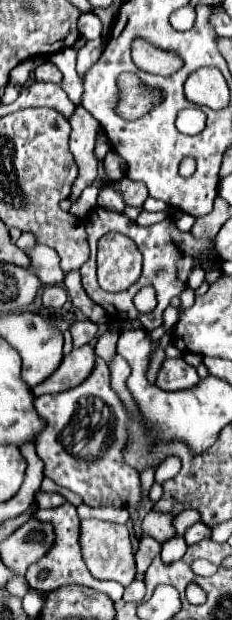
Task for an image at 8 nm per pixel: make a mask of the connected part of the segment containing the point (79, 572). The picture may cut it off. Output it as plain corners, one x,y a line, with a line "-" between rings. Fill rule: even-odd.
62,504
54,510
40,510
40,508
34,508
34,516
36,518
42,518
46,522
52,522
54,528
56,528
56,544
54,548
50,550
50,554
46,554
46,558
42,558
40,562
36,562
34,566
30,566
30,570
26,572
26,580
32,588
40,588
40,590
56,590
56,588
62,588
62,586
68,586
68,584
80,584
80,586
86,586
86,588
94,588
98,592
104,592
108,594
114,602
122,598
124,594
124,588
118,586
118,582
102,582
102,580
96,580
84,560
82,560
82,554
80,554
80,518
76,514
76,506
72,504
-
40,572
46,572
46,578
40,578

